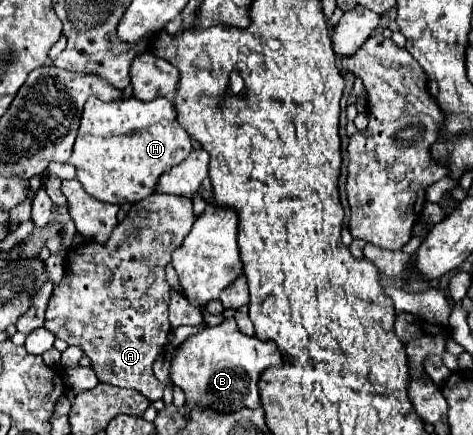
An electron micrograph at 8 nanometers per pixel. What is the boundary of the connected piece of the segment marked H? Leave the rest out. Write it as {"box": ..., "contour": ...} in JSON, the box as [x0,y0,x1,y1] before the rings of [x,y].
{"box":[69,98,193,204],"contour":[[[89,98],[83,108],[79,134],[69,162],[77,168],[77,180],[101,202],[121,204],[147,198],[159,176],[171,166],[183,162],[193,150],[191,136],[175,120],[173,102],[155,98],[143,102],[137,98],[101,102]]]}

